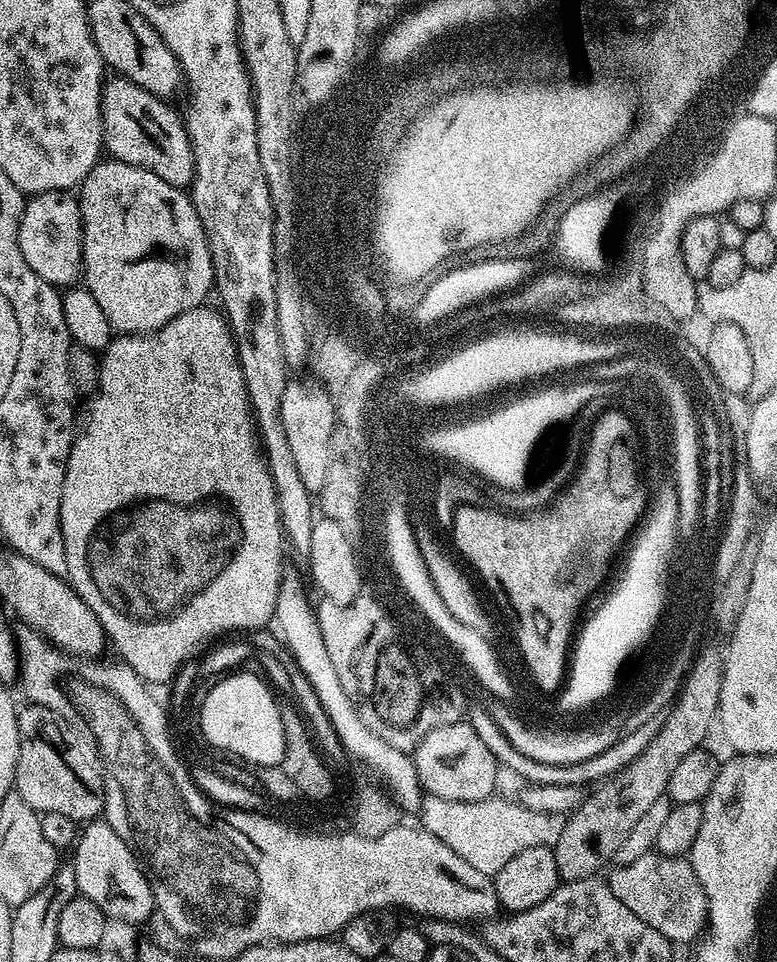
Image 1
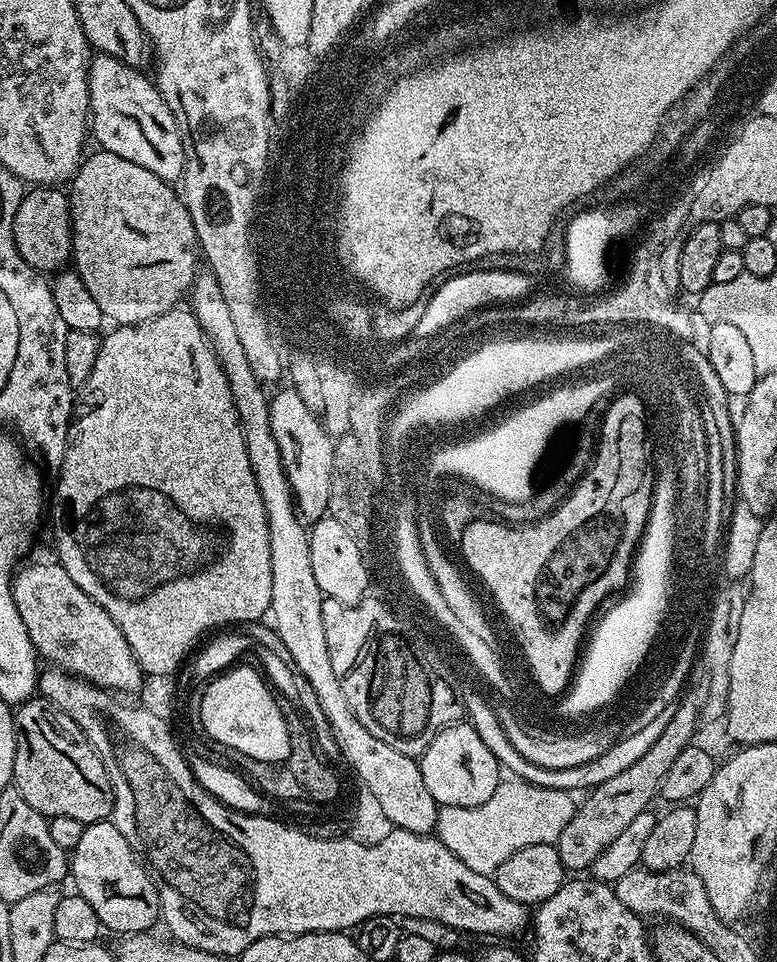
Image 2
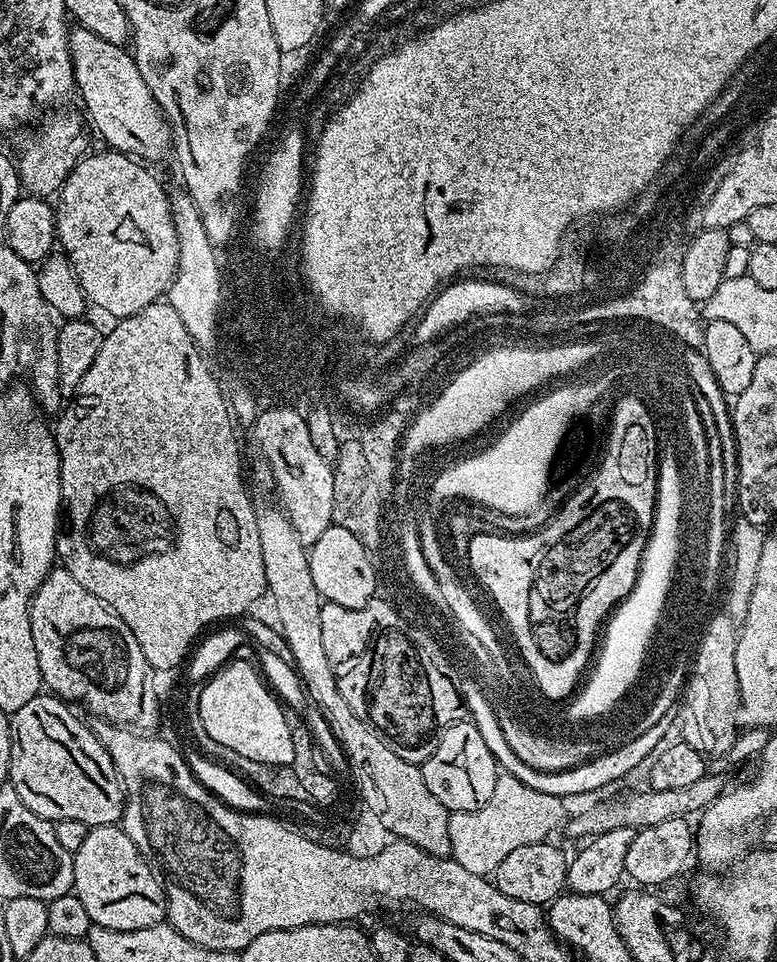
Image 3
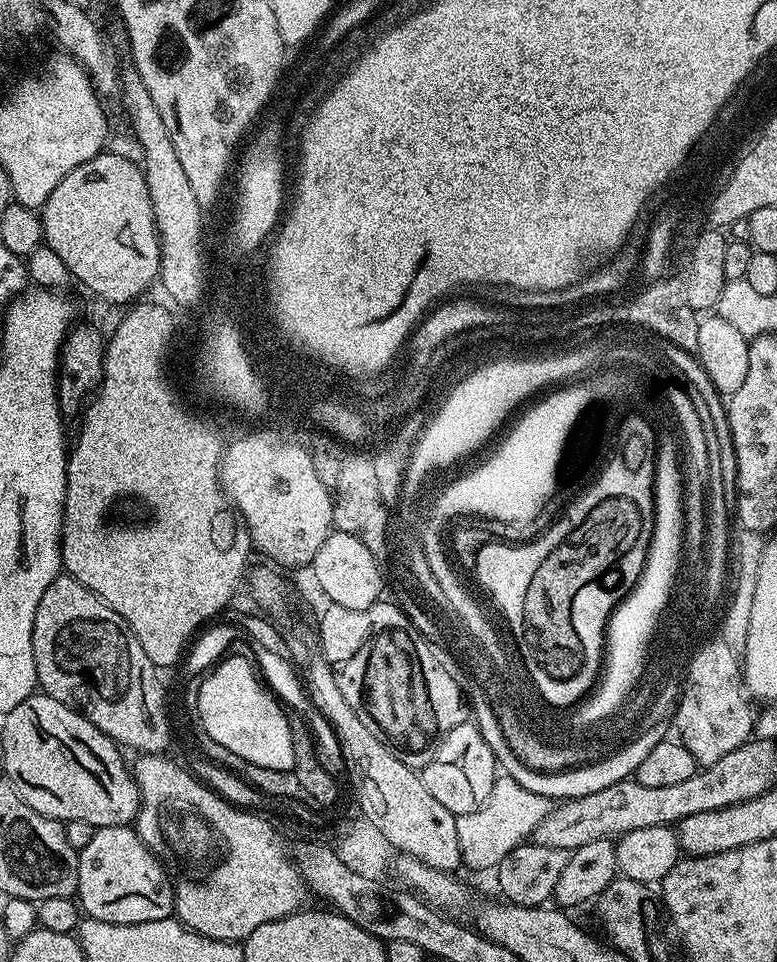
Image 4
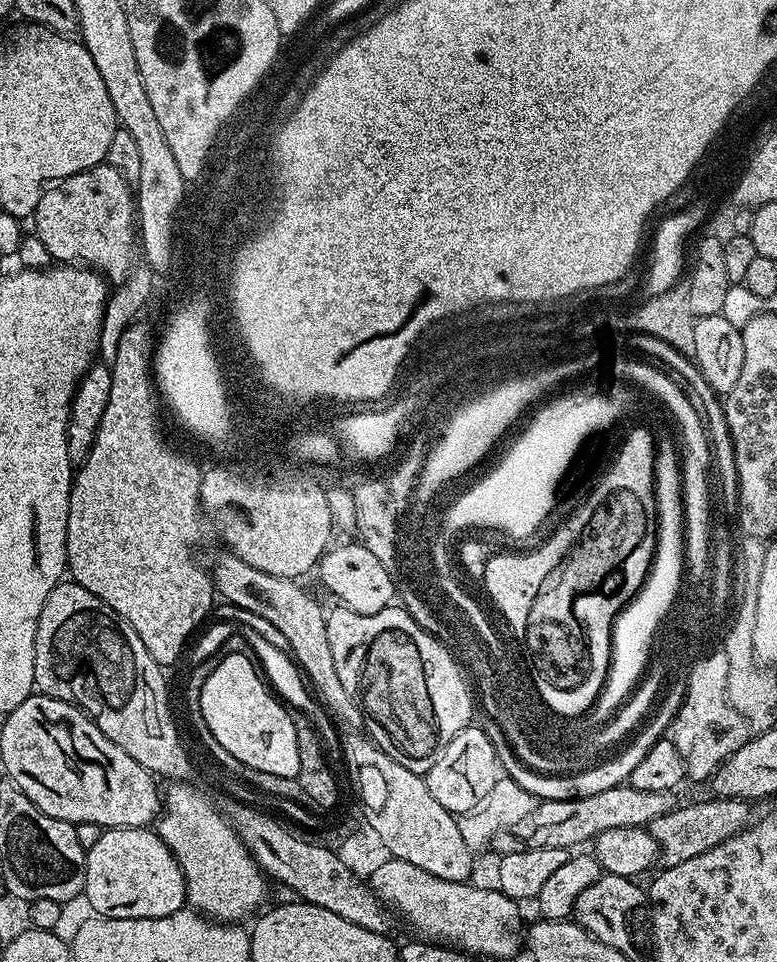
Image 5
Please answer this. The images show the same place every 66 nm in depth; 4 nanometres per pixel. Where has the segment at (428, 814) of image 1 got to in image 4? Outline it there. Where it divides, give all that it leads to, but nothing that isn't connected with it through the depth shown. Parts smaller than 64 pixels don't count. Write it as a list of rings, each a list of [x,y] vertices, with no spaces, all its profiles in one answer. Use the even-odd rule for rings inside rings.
[[[503,774],[497,775],[494,786],[490,790],[490,798],[478,810],[470,814],[457,816],[458,846],[463,867],[473,868],[480,872],[483,868],[495,869],[496,865],[510,854],[519,844],[531,837],[533,830],[546,818],[546,814],[554,807],[553,801],[542,794],[534,794],[534,790],[526,790],[526,786],[518,786],[514,778]]]

